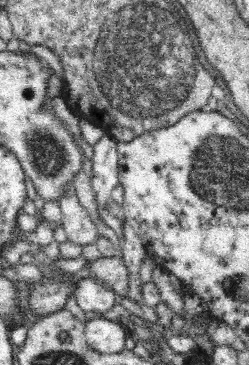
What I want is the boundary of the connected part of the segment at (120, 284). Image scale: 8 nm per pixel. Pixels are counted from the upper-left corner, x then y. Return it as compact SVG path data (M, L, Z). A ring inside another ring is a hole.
M101 257L97 261L88 263L88 275L102 283L115 294L126 297L129 289L129 271L124 261L119 257Z

